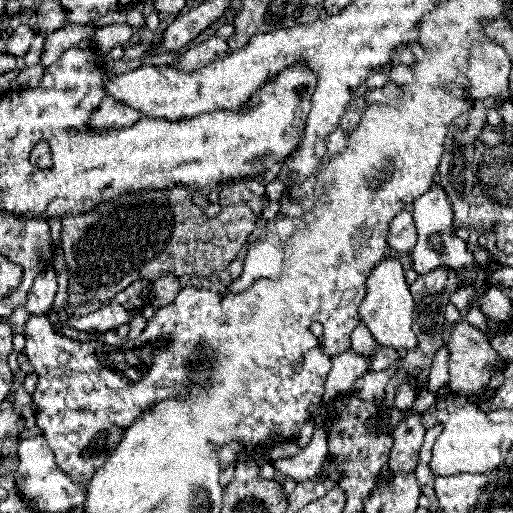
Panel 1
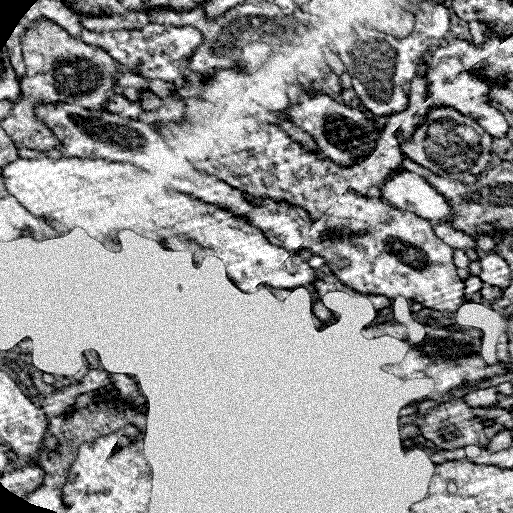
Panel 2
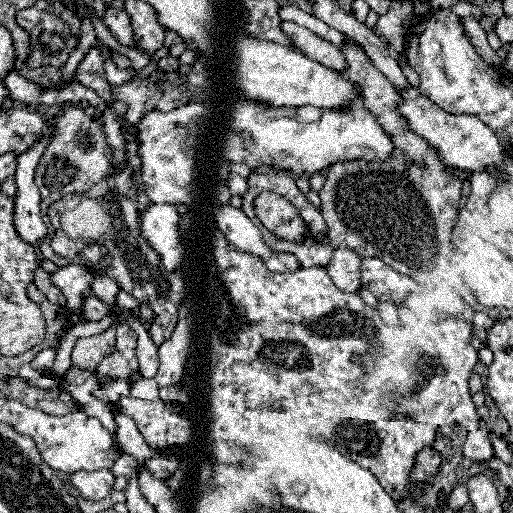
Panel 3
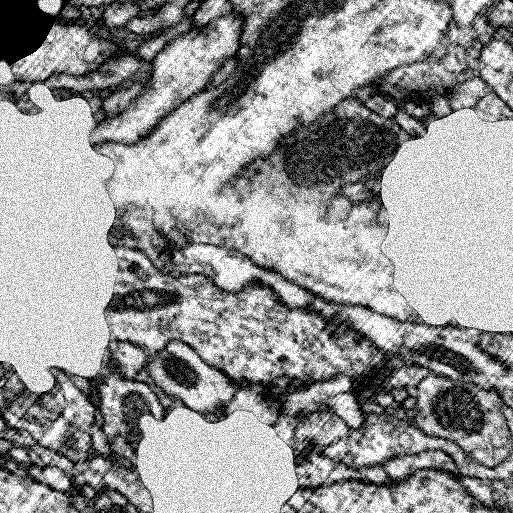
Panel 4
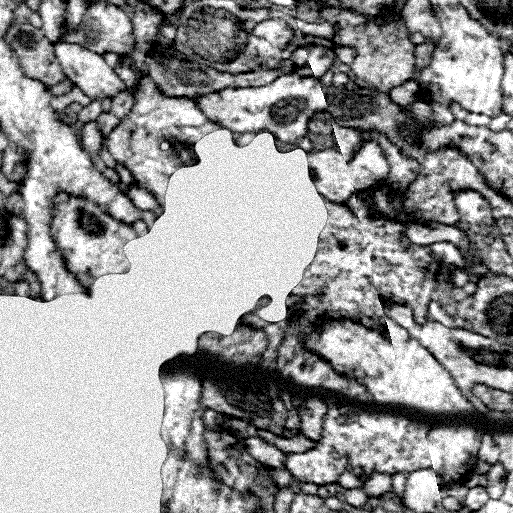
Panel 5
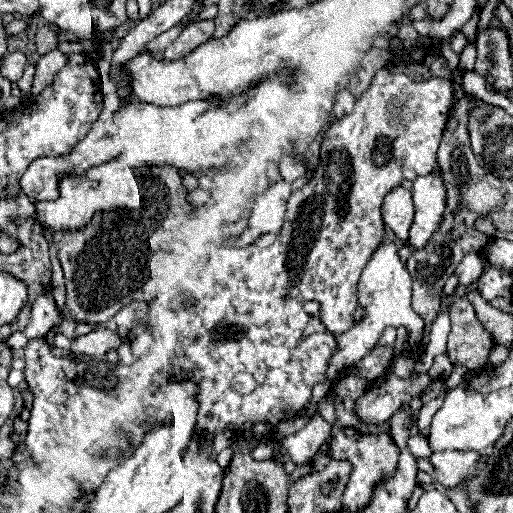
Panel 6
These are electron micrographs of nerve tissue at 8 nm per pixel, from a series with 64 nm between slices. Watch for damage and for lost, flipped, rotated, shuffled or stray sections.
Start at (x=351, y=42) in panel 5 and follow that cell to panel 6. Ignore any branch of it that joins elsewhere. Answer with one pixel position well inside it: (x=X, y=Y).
(x=470, y=343)

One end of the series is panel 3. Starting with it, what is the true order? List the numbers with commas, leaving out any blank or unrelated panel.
3, 6, 1, 5, 4, 2

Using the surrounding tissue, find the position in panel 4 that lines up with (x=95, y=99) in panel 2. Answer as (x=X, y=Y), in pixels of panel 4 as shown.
(x=433, y=383)

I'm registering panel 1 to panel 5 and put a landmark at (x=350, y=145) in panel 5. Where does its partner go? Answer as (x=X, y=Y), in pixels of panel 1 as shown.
(x=394, y=333)

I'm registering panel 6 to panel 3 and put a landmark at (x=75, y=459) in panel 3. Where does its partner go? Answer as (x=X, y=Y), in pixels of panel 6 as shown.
(x=462, y=439)

